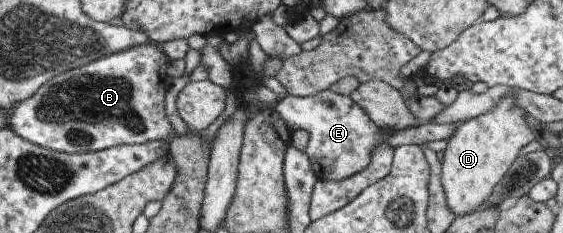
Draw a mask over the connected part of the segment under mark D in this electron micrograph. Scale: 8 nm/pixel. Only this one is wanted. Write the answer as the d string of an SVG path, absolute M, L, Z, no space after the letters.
M515 94L502 95L489 110L458 123L447 140L440 163L440 181L446 204L455 217L480 210L492 190L516 160L518 152L537 135L524 119L525 110L515 103Z

